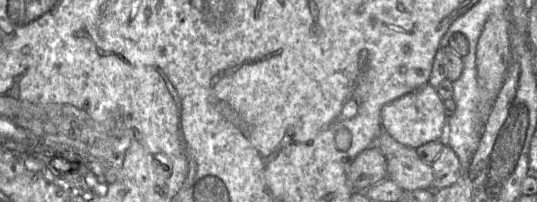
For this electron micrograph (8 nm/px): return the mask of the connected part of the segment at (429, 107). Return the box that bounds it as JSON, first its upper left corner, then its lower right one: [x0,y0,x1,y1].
[381,83,447,149]

